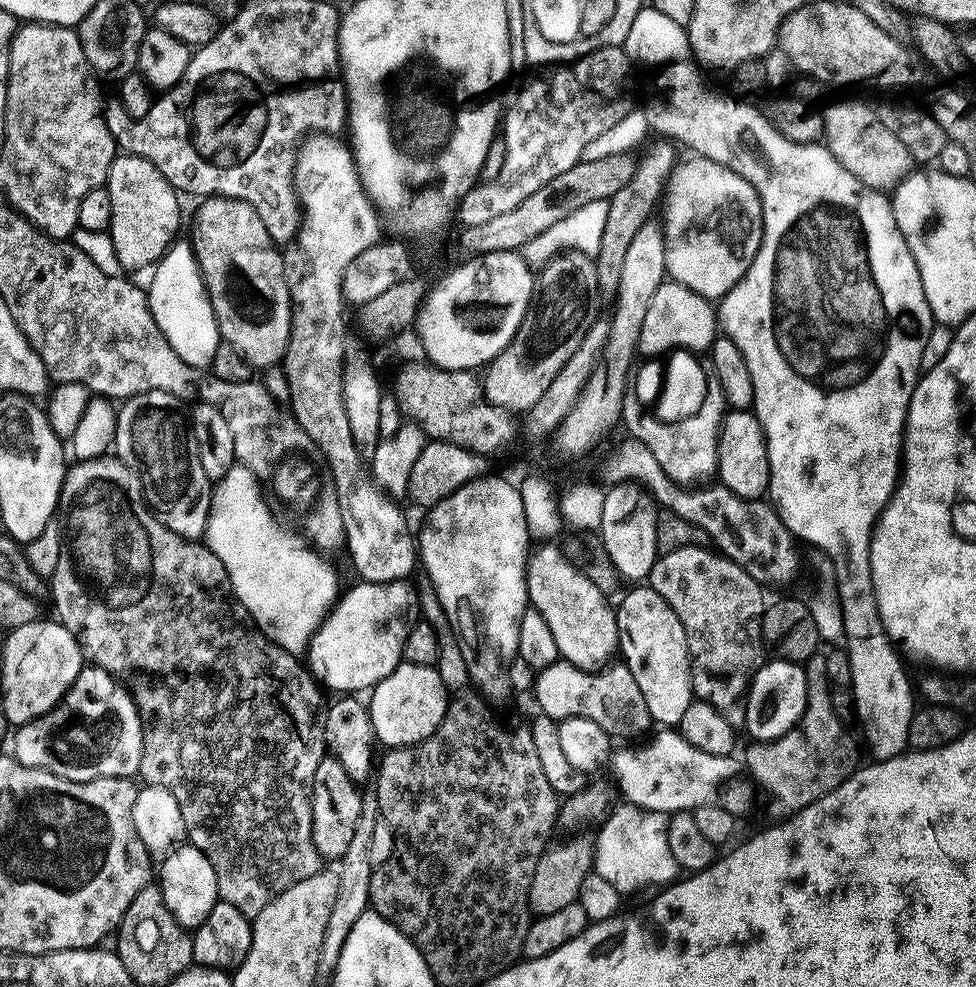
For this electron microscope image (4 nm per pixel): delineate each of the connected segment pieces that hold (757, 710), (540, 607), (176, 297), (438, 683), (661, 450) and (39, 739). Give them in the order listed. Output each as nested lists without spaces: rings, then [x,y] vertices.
[[[772,658],[769,661],[769,664],[761,663],[753,671],[744,705],[744,728],[756,742],[776,740],[786,734],[799,724],[806,710],[806,674],[803,667],[790,660]]]
[[[540,546],[531,553],[528,562],[528,599],[531,607],[546,618],[546,626],[550,626],[550,634],[554,634],[554,642],[558,642],[558,650],[561,657],[567,663],[578,666],[587,672],[595,672],[603,669],[617,655],[620,647],[620,631],[616,625],[616,614],[613,605],[608,605],[609,597],[590,582],[575,567],[556,546]]]
[[[175,241],[155,265],[153,274],[152,282],[148,285],[148,304],[171,348],[187,365],[198,369],[209,367],[222,337],[191,243]]]
[[[401,662],[385,680],[379,680],[371,689],[370,695],[374,736],[379,743],[380,740],[384,743],[385,749],[404,748],[408,744],[417,744],[430,738],[430,734],[438,730],[450,699],[450,693],[435,667],[407,662]]]
[[[719,392],[708,397],[703,403],[696,420],[687,419],[676,424],[676,427],[664,427],[666,438],[676,438],[672,442],[660,442],[658,446],[651,446],[652,442],[645,442],[645,446],[658,458],[658,466],[666,470],[666,474],[676,484],[692,486],[695,480],[704,480],[707,476],[715,477],[718,472],[720,450],[720,427],[726,415],[724,396]]]
[[[95,666],[81,668],[78,678],[68,687],[64,699],[55,708],[50,709],[45,716],[40,716],[28,724],[19,725],[15,732],[16,761],[31,768],[41,768],[70,782],[90,782],[111,776],[132,778],[140,771],[144,726],[140,723],[136,704],[132,701],[128,689],[119,680],[106,670]]]

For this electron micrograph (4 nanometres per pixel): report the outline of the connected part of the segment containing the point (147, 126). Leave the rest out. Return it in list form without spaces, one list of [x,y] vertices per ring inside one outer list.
[[[214,39],[203,46],[197,47],[192,53],[192,60],[186,66],[186,74],[172,88],[167,89],[161,98],[153,99],[150,114],[133,119],[128,128],[127,151],[133,156],[146,158],[159,172],[164,175],[170,187],[177,193],[189,192],[195,198],[218,195],[218,170],[204,164],[196,154],[192,154],[192,148],[186,144],[184,138],[184,108],[190,102],[192,90],[196,82],[206,76],[208,72],[214,72],[218,68],[224,68],[224,50],[219,39]]]

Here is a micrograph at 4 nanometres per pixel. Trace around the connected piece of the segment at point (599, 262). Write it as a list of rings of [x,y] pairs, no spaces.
[[[660,148],[657,152],[649,154],[645,160],[641,159],[636,166],[634,178],[618,190],[606,204],[606,226],[602,226],[602,238],[598,242],[598,254],[594,258],[598,274],[598,290],[601,301],[615,301],[618,294],[618,282],[622,278],[622,265],[624,265],[630,242],[634,242],[634,234],[642,230],[642,226],[649,223],[652,211],[657,211],[659,200],[667,175],[674,167],[672,152],[668,148]]]

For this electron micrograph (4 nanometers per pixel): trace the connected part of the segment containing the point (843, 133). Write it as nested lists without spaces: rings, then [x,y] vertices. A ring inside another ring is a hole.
[[[832,104],[828,109],[823,109],[822,115],[826,147],[867,188],[894,190],[913,171],[914,161],[906,146],[902,146],[902,142],[898,142],[898,138],[894,138],[894,134],[890,134],[882,122],[878,122],[871,107],[868,109],[860,104]]]

